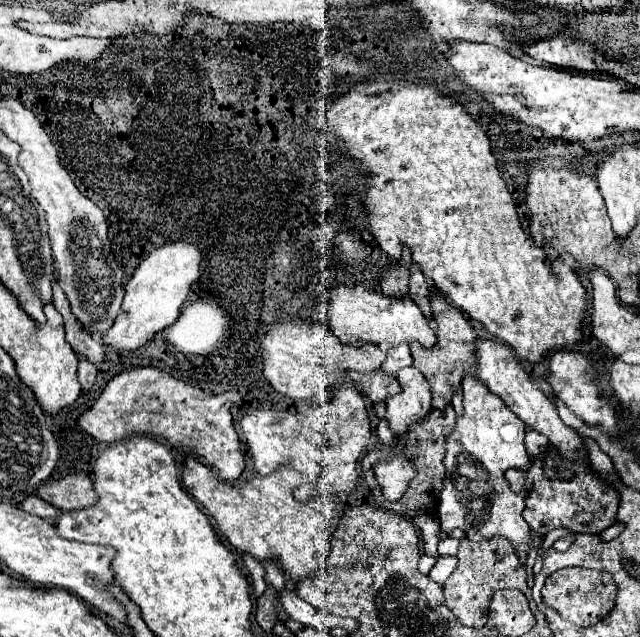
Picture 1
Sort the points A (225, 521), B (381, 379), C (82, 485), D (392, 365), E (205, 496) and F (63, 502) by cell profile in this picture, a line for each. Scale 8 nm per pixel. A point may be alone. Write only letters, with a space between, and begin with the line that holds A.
A E
B
C F
D

